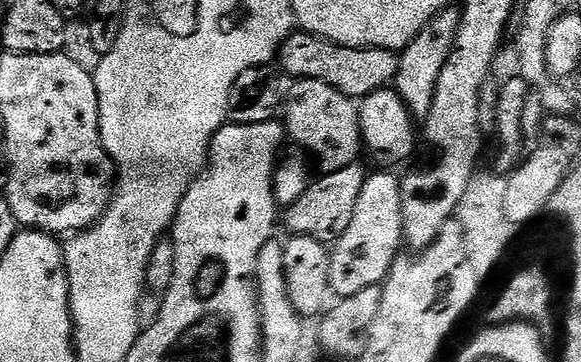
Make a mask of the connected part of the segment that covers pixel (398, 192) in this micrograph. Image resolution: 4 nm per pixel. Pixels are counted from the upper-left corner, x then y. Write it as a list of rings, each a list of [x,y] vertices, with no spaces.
[[[371,172],[364,183],[364,191],[360,191],[360,199],[356,201],[356,211],[352,211],[352,223],[348,223],[348,231],[340,235],[336,244],[330,249],[330,266],[328,267],[328,279],[330,280],[330,292],[335,298],[341,299],[348,295],[356,295],[364,291],[364,287],[382,285],[390,275],[390,269],[395,259],[400,255],[398,248],[403,248],[402,236],[402,177],[394,173]]]

